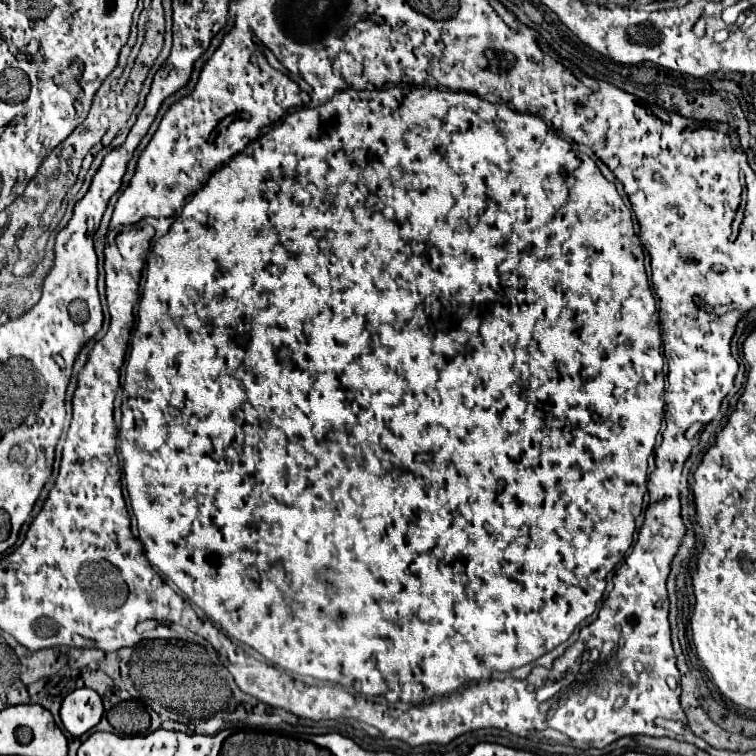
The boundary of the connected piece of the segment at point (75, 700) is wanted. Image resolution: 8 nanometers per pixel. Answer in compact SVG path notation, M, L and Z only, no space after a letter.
M76 689L62 701L60 719L70 735L80 737L102 719L102 713L104 705L94 689Z

